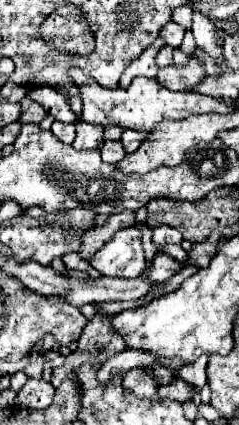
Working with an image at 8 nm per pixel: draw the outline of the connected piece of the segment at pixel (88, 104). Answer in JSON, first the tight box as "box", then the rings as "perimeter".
{"box":[70,69,186,131],"perimeter":[[[80,69],[70,71],[74,83],[82,91],[82,121],[92,125],[122,125],[126,129],[140,129],[140,131],[152,131],[156,123],[162,119],[186,119],[186,95],[180,91],[168,91],[162,87],[156,79],[148,77],[136,77],[132,79],[128,89],[106,89],[100,83],[96,83],[92,77],[86,77]]]}

